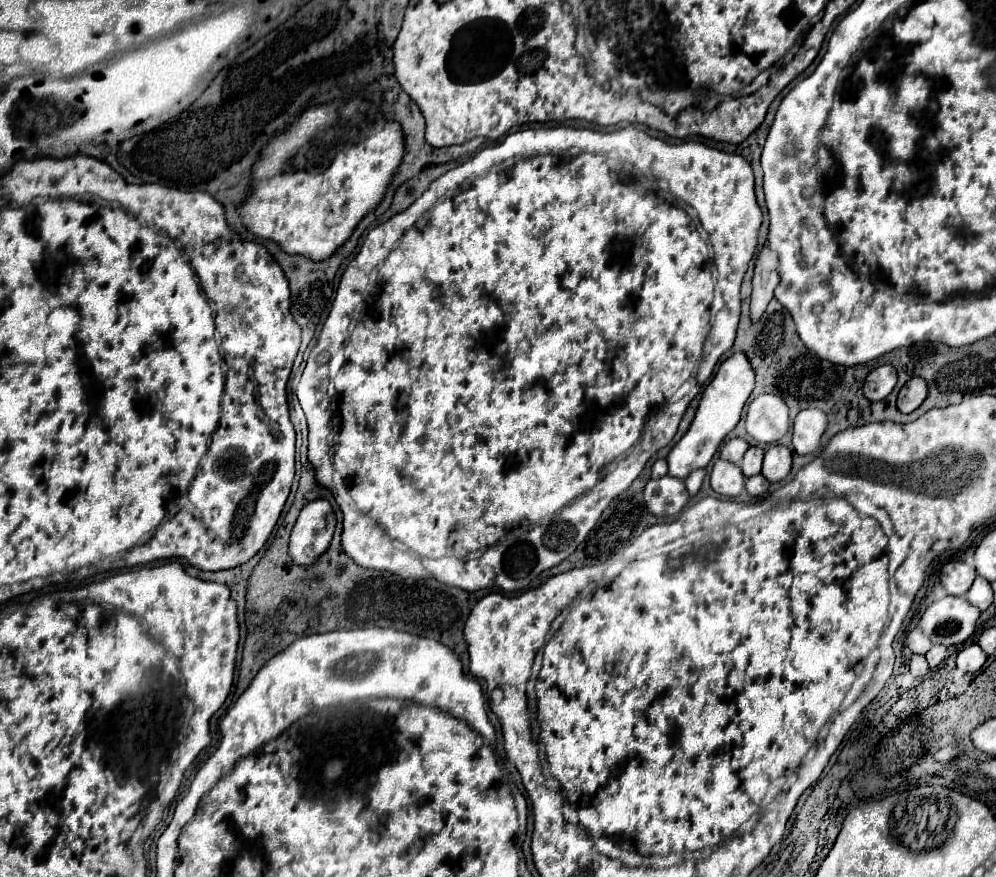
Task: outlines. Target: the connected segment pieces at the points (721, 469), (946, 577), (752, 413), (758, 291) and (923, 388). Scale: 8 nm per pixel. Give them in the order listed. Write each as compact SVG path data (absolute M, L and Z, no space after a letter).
M723 459L715 461L713 471L711 471L711 487L719 495L737 497L745 489L745 481L747 479L745 479L745 475L741 473L741 469L737 465L727 463Z
M949 561L939 571L941 585L945 587L945 591L949 595L965 595L969 591L971 583L975 581L975 577L977 577L975 567L963 563L963 561Z
M759 395L747 409L747 433L759 443L777 443L789 431L789 407L777 395Z
M769 245L763 247L757 263L755 263L755 277L753 277L753 293L751 293L751 321L757 323L769 301L773 299L773 291L779 283L777 275L777 259Z
M913 377L899 391L897 407L899 407L901 413L911 413L911 411L915 411L925 401L925 397L927 397L927 385L925 385L925 381L919 379L919 377Z

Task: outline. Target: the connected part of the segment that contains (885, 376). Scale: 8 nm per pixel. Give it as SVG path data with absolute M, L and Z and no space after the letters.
M881 365L867 375L863 385L865 397L869 401L881 401L893 391L895 383L897 383L897 371L891 365Z

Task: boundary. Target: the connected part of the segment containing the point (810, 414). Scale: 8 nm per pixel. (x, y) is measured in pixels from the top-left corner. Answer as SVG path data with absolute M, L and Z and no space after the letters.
M805 409L797 415L793 425L793 449L799 455L815 453L827 429L827 415L823 411Z

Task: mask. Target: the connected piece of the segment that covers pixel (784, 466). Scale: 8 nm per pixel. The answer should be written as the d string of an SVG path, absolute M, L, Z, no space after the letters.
M773 445L767 453L765 453L765 459L763 459L763 475L771 481L771 483L777 483L777 481L783 481L789 471L791 471L791 449L787 449L785 445Z

